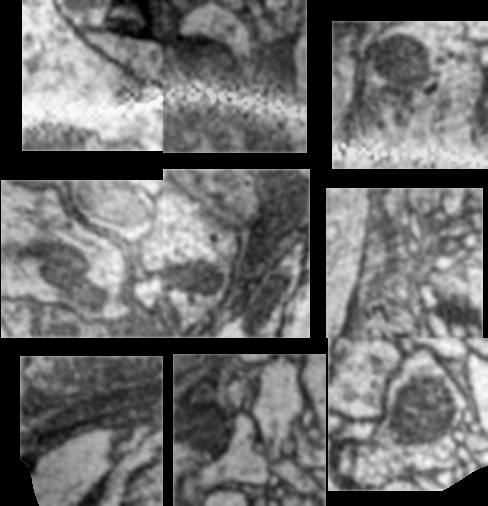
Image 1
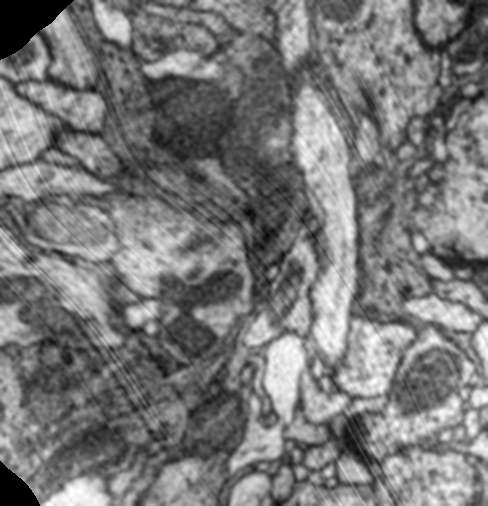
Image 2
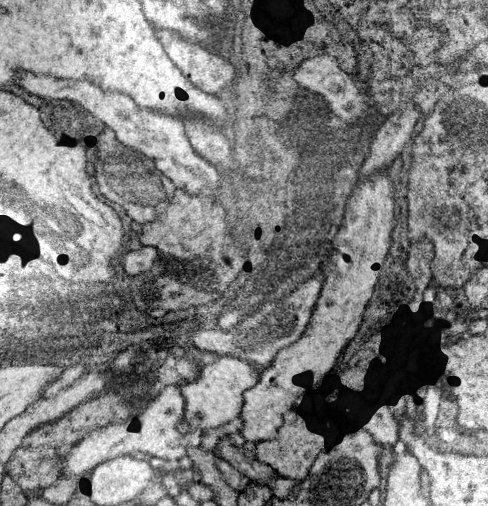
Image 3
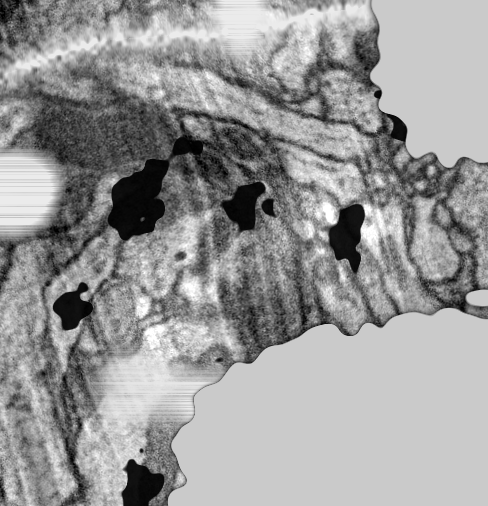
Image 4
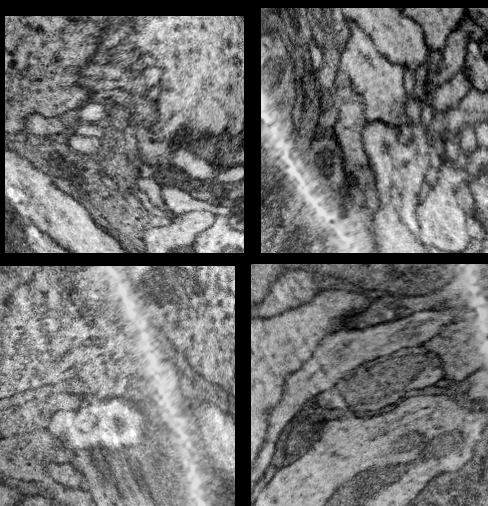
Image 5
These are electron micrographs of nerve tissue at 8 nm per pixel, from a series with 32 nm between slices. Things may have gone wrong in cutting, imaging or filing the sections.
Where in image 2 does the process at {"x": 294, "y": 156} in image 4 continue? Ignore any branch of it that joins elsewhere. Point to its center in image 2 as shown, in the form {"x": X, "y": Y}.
{"x": 286, "y": 360}

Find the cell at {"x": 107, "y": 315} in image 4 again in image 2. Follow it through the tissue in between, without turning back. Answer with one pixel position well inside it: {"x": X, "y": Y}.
{"x": 59, "y": 226}

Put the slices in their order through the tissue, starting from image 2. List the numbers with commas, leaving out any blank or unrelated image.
2, 1, 3, 5, 4

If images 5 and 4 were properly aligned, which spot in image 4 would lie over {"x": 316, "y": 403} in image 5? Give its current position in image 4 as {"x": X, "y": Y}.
{"x": 80, "y": 354}

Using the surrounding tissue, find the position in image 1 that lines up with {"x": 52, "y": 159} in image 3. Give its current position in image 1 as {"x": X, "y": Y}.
{"x": 34, "y": 206}

